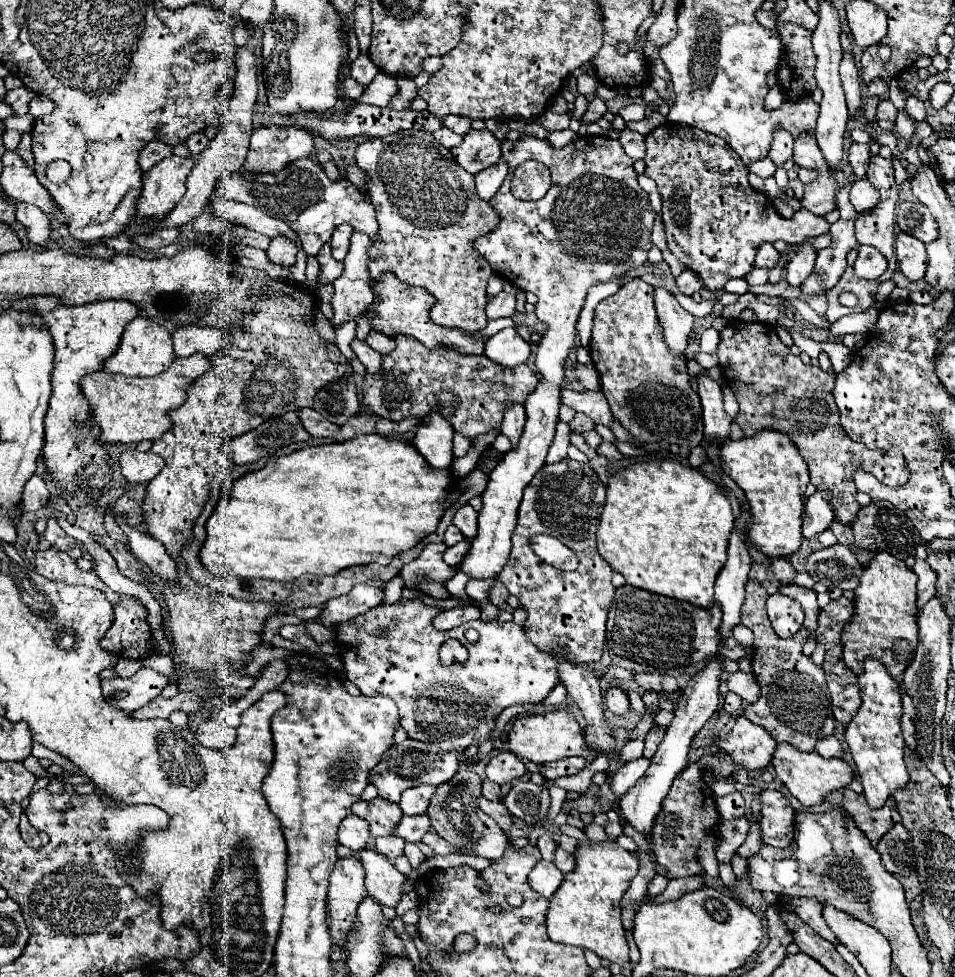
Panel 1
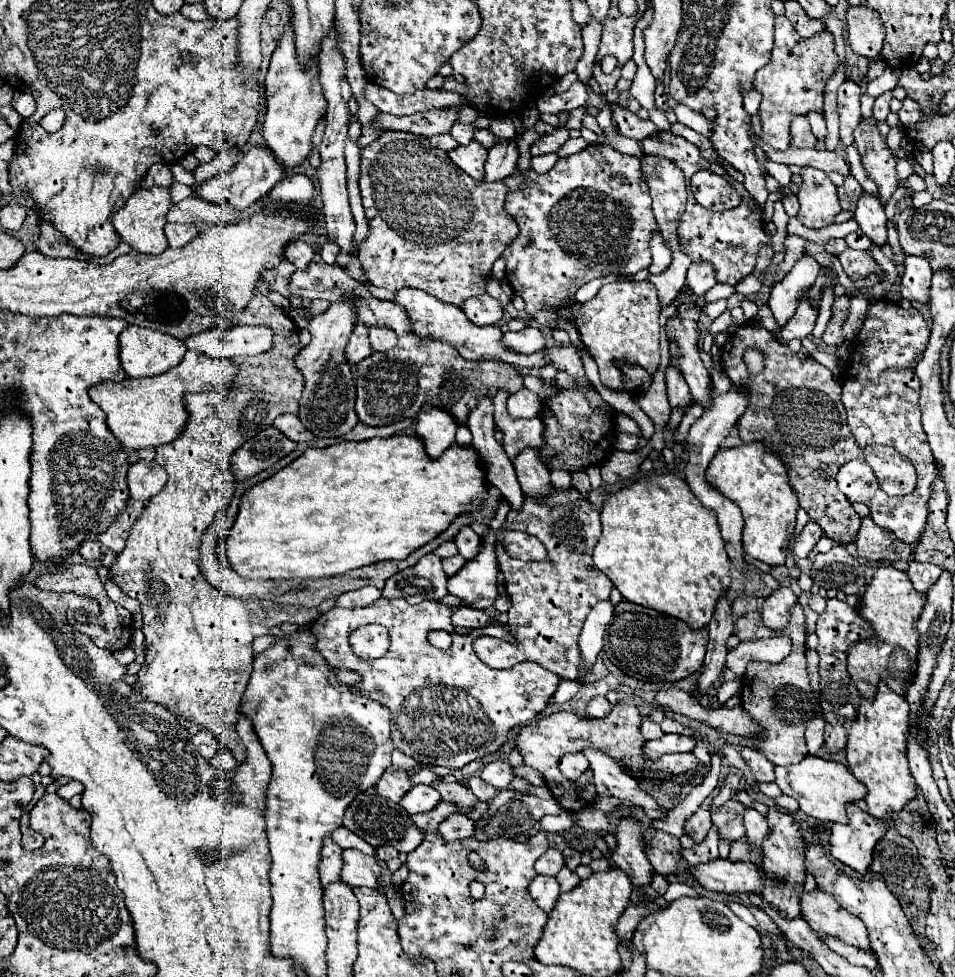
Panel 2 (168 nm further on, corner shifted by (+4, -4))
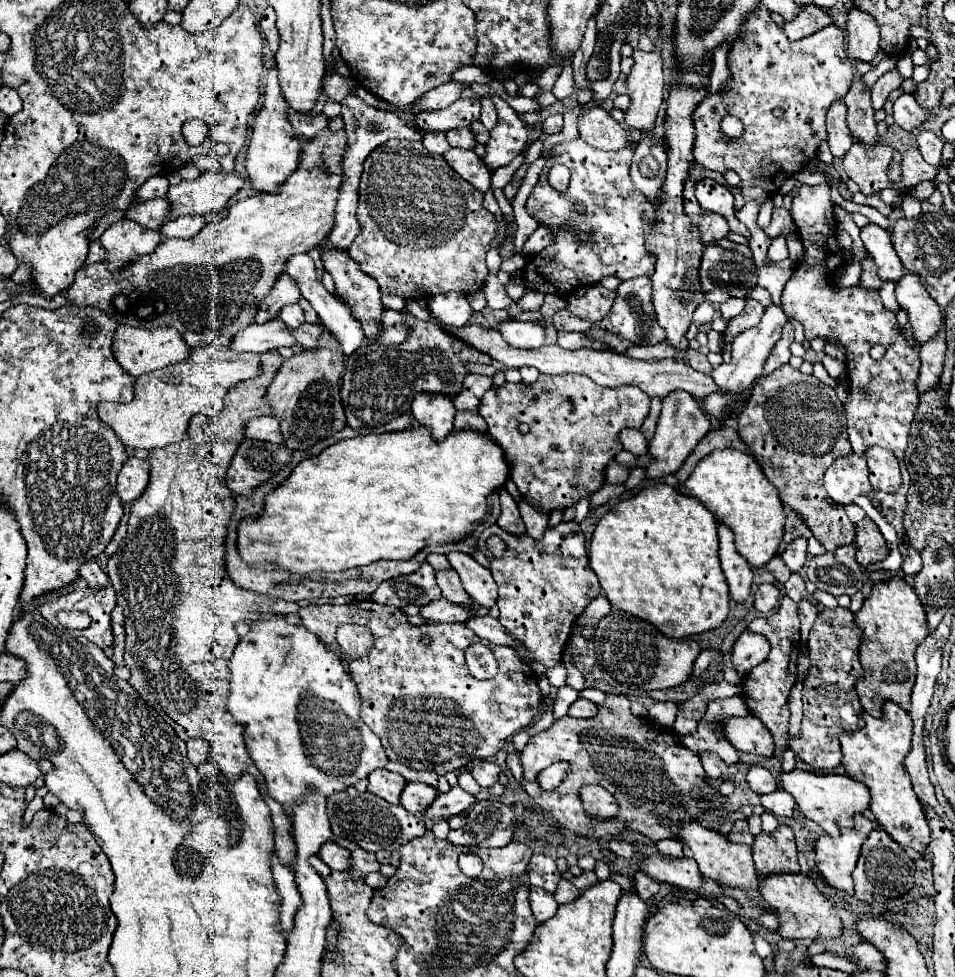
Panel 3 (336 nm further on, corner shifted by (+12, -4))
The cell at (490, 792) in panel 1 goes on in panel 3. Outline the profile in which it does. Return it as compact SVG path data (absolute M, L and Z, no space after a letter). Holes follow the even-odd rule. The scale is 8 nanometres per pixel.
M461 772L461 774L459 774L459 786L461 786L463 790L471 792L471 794L479 794L479 790L481 790L481 786L477 786L477 780L475 780L473 774L469 774L469 772Z

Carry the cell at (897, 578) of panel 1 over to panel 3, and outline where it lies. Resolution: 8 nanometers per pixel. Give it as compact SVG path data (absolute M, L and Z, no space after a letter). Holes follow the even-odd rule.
M899 576L891 578L889 582L875 584L871 596L855 614L855 624L863 630L859 660L865 674L861 682L857 682L857 694L865 712L881 718L885 702L895 702L905 712L909 712L917 668L913 654L929 634L925 610L915 590Z

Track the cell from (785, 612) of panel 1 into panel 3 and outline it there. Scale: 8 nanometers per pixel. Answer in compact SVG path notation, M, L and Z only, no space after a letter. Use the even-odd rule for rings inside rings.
M761 584L755 592L755 608L763 614L769 614L779 604L779 588L775 584Z

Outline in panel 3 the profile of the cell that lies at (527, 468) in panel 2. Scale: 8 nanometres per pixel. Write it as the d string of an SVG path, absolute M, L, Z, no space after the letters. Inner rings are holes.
M521 500L519 510L521 510L521 518L523 518L525 526L527 526L527 534L529 534L533 540L541 540L541 538L543 538L543 532L547 530L549 516L533 510L533 506L529 506L525 500Z

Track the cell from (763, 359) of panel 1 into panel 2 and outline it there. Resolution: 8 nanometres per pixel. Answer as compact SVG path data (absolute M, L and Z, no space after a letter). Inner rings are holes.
M747 322L739 326L721 348L721 368L729 374L731 384L747 398L747 410L737 422L741 440L763 442L781 456L801 508L805 508L811 520L823 526L825 536L833 538L837 544L853 542L859 530L859 514L855 514L835 480L845 462L855 458L865 460L873 468L881 490L889 496L905 496L913 492L917 480L915 468L903 454L897 454L897 450L889 446L869 446L867 450L861 450L855 444L853 434L849 438L845 408L841 406L841 384L831 370L815 362L811 356L799 360L795 352L781 344L763 326ZM749 348L757 348L765 358L765 366L759 374L751 374L749 368L745 368L743 356Z

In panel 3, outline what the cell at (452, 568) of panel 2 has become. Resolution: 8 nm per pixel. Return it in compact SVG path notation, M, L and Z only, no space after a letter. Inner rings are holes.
M443 570L443 572L437 572L437 584L443 592L443 598L447 598L449 602L453 604L461 604L461 606L467 606L469 610L469 618L473 618L479 610L479 606L469 598L469 594L465 594L459 578L457 578L457 572L455 570Z

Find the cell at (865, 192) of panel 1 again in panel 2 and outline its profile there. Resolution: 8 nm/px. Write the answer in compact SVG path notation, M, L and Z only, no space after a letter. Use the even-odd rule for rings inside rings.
M863 192L857 200L857 210L855 210L855 220L859 228L863 230L865 236L871 238L873 244L883 246L887 242L887 216L883 210L883 204L879 202L877 196Z

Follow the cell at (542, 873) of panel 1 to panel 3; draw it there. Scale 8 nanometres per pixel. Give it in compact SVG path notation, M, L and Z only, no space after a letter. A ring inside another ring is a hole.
M531 888L531 912L533 912L537 924L543 924L545 920L553 918L557 908L559 908L559 904L555 902L555 898L549 892Z

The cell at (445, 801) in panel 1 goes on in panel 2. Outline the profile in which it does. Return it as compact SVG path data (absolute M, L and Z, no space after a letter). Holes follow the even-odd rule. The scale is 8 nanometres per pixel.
M455 812L453 816L445 818L437 830L445 842L457 842L457 840L471 838L475 834L475 822L465 814Z

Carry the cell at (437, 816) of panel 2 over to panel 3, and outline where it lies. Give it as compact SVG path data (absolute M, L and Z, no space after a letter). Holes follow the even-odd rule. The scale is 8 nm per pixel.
M455 786L451 788L447 794L441 794L435 798L435 802L423 812L425 818L451 818L457 814L465 814L473 804L477 802L475 794L465 792L463 788Z

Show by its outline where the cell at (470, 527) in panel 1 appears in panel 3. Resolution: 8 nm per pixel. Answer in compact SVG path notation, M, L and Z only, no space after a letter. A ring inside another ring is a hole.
M453 552L453 554L447 554L447 558L451 562L451 568L459 574L461 584L465 592L471 596L471 600L491 608L497 602L497 584L491 572L483 568L479 562L475 562L473 556L469 554Z

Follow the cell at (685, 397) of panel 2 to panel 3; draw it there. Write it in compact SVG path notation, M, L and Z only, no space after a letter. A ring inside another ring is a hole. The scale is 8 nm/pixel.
M679 390L677 394L669 394L669 398L663 398L663 410L657 422L657 430L649 442L651 462L645 466L645 476L649 480L655 480L667 474L675 474L709 430L711 430L711 422L701 412L699 404L693 398L689 398L689 394Z

